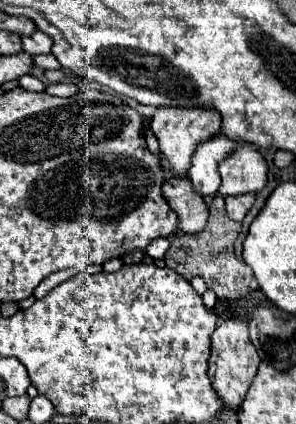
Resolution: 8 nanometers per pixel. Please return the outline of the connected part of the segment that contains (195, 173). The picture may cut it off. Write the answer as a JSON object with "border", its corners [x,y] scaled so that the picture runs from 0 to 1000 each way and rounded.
{"border":[[[730,318],[716,323],[716,333],[689,333],[689,342],[662,351],[662,370],[649,380],[649,399],[635,417],[669,460],[723,465],[736,455],[743,408],[730,399],[730,380],[743,380],[743,370],[764,370],[791,347],[797,347],[797,333],[757,318]]]}

